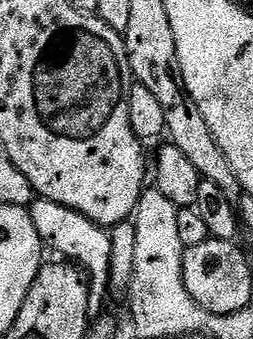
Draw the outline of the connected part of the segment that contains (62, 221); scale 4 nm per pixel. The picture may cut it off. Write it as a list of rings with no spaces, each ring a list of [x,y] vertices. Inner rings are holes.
[[[37,198],[29,206],[31,227],[37,230],[38,238],[50,251],[51,249],[81,267],[87,275],[89,296],[88,319],[104,315],[105,298],[111,274],[111,234],[104,228],[85,218],[80,212],[69,210],[52,200]]]

